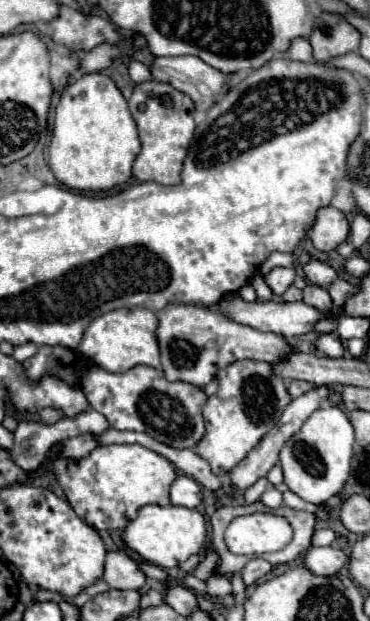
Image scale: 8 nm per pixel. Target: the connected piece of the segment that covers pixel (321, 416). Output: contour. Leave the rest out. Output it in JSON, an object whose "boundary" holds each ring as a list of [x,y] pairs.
{"boundary":[[[326,405],[316,409],[302,425],[302,429],[292,435],[282,453],[280,465],[284,471],[284,483],[300,495],[304,501],[322,503],[336,495],[350,473],[350,459],[352,459],[352,443],[354,443],[354,427],[346,413],[338,407]]]}

